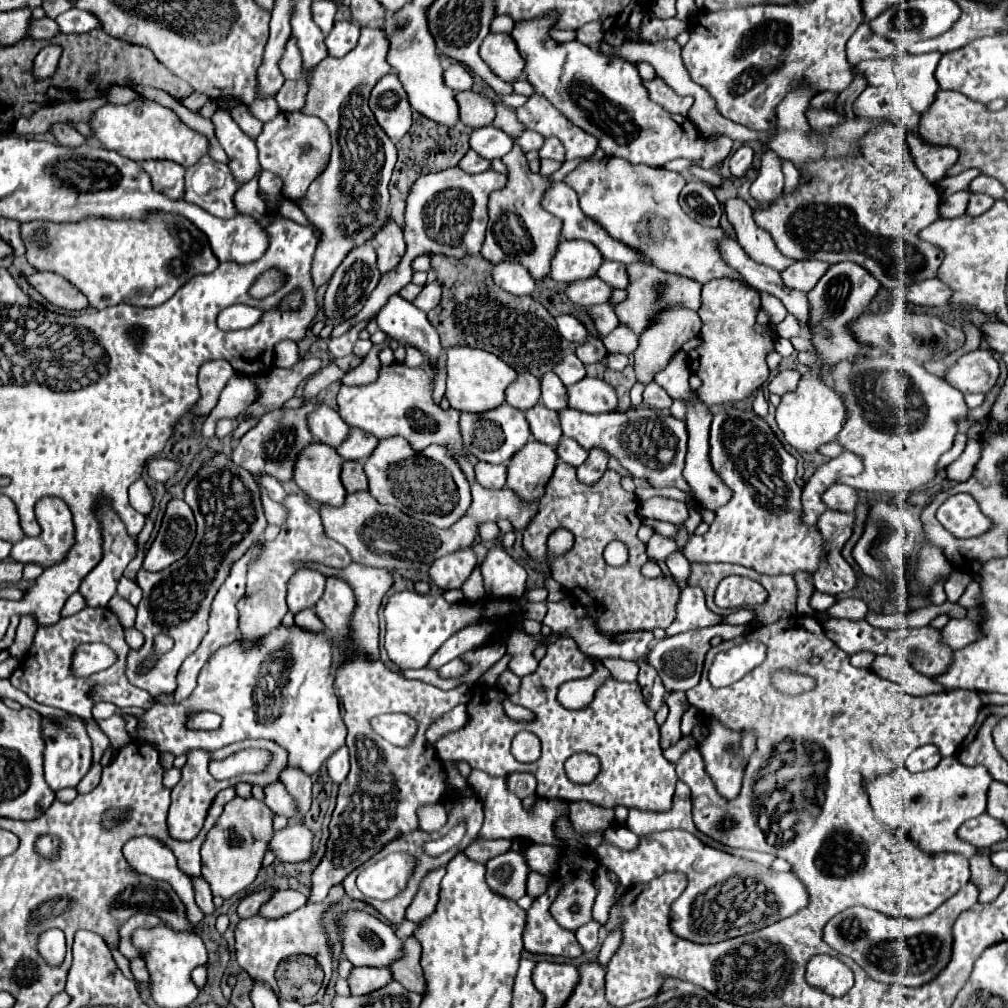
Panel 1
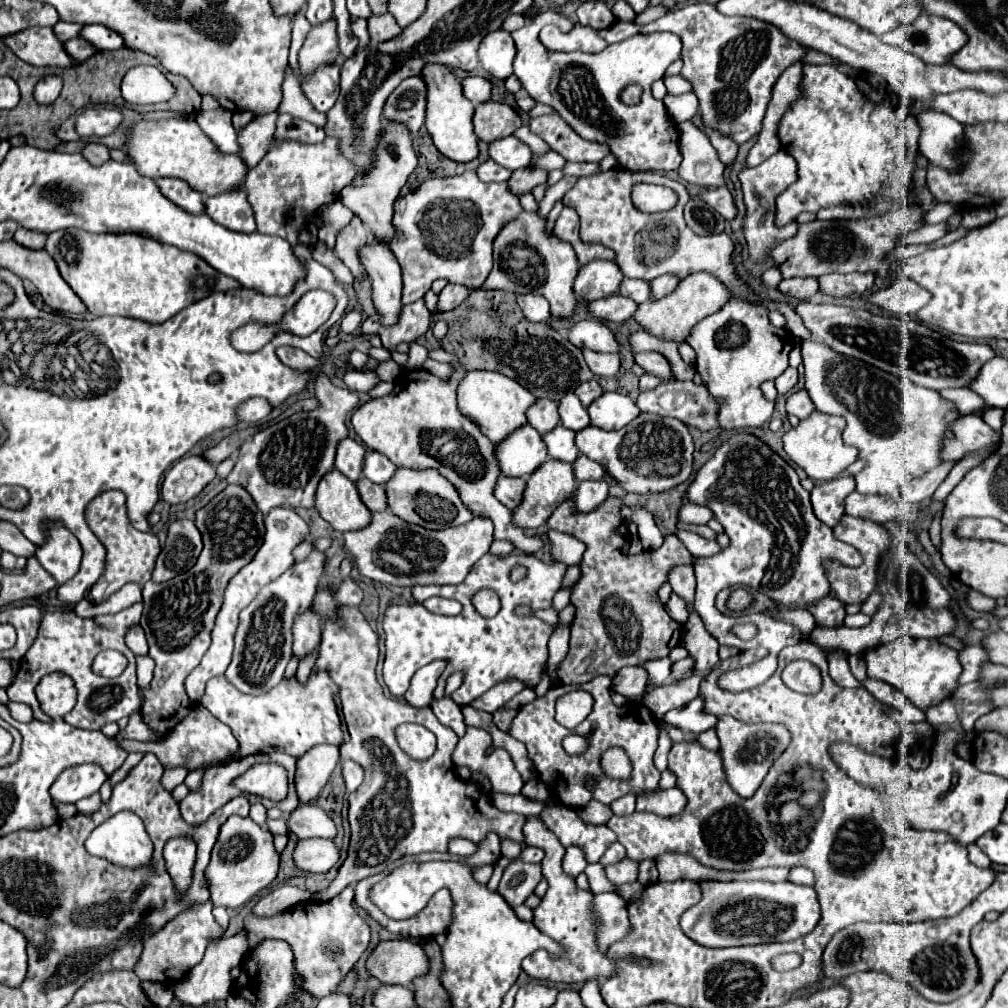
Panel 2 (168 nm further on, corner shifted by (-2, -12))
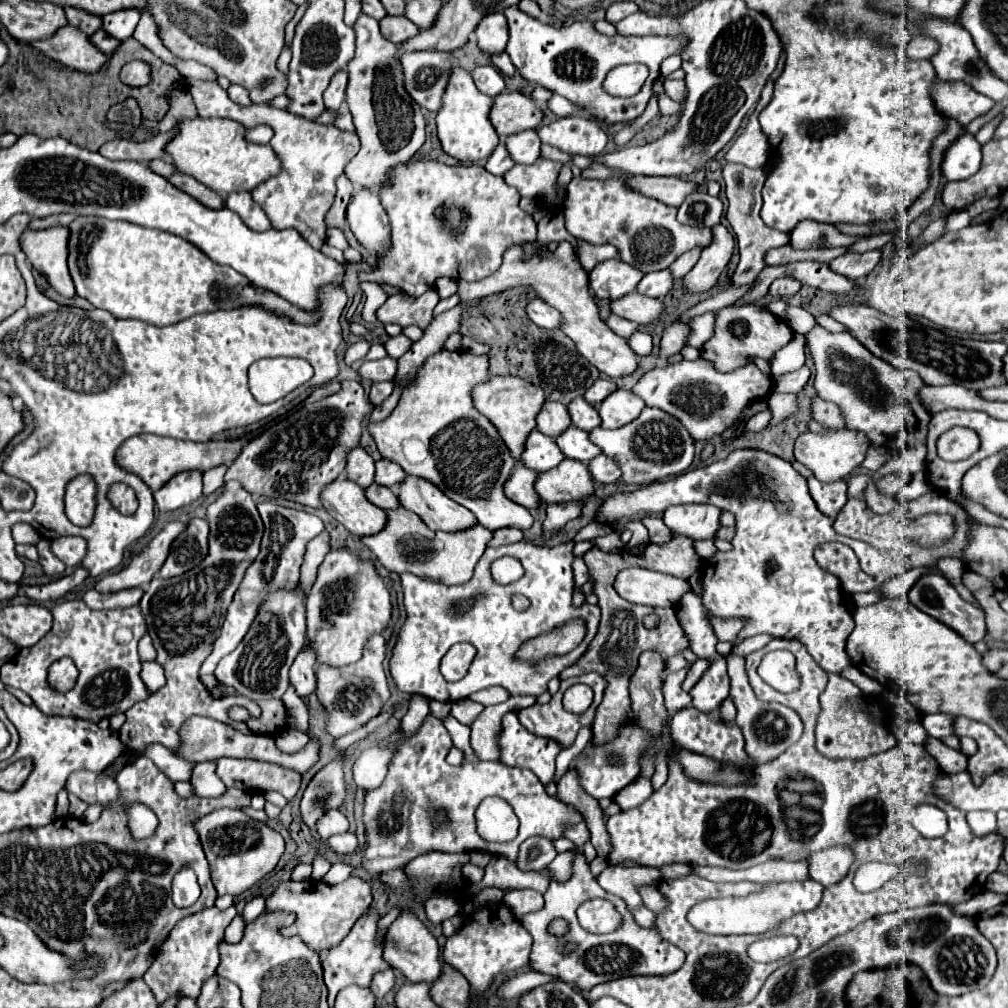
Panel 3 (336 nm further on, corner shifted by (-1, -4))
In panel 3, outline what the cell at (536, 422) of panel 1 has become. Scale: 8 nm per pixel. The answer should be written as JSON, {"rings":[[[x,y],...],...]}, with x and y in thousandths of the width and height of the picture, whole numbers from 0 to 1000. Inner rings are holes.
{"rings":[[[562,425],[562,429],[558,429],[554,435],[552,435],[552,440],[554,444],[558,446],[558,450],[562,454],[567,454],[567,456],[575,456],[575,458],[583,458],[585,454],[593,452],[595,446],[593,442],[589,442],[585,437],[583,437],[583,429],[577,429],[575,425]]]}

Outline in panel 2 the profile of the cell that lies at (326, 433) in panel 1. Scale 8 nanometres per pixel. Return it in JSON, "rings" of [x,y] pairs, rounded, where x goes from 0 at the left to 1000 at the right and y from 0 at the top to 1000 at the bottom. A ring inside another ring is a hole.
{"rings":[[[348,435],[338,437],[334,444],[334,454],[332,454],[332,464],[338,470],[354,478],[360,472],[360,456],[362,456],[362,444],[358,440],[354,440]]]}

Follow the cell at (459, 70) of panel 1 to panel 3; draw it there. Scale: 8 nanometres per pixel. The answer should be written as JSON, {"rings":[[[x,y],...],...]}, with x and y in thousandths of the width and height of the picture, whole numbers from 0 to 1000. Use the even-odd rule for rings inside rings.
{"rings":[[[474,65],[468,69],[468,79],[482,95],[494,95],[500,91],[500,75],[490,65]]]}

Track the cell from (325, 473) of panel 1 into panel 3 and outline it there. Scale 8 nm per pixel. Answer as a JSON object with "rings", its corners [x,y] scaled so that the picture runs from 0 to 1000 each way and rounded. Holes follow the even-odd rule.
{"rings":[[[335,474],[317,488],[321,506],[351,532],[367,532],[381,524],[383,508],[363,496],[361,486],[345,474]]]}

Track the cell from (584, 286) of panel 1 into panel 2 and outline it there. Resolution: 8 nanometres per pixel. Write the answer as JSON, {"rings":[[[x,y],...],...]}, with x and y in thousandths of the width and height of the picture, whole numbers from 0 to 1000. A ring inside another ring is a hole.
{"rings":[[[606,294],[602,298],[586,300],[584,308],[594,317],[600,317],[600,319],[620,319],[620,317],[624,317],[630,312],[632,302],[626,296],[620,296],[620,294]]]}

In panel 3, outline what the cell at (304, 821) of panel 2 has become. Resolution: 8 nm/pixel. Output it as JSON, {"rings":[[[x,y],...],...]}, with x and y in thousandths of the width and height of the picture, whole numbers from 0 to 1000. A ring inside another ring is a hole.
{"rings":[[[327,804],[327,806],[321,806],[321,810],[315,813],[313,823],[323,833],[331,827],[341,827],[345,823],[345,813],[337,804]]]}

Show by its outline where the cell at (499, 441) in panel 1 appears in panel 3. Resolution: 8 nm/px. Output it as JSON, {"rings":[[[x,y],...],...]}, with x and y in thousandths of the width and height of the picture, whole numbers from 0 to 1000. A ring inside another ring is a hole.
{"rings":[[[530,427],[526,429],[524,437],[522,437],[522,444],[518,448],[518,460],[526,466],[532,468],[542,468],[546,464],[550,464],[552,460],[556,460],[560,456],[560,450],[556,448],[554,440],[550,435]]]}

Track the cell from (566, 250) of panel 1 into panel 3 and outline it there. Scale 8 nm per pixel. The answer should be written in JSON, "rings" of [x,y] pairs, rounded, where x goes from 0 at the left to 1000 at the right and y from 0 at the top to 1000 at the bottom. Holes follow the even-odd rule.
{"rings":[[[615,256],[595,260],[583,270],[585,286],[593,296],[601,296],[601,298],[609,298],[629,290],[635,276],[637,270],[625,262],[619,262]]]}

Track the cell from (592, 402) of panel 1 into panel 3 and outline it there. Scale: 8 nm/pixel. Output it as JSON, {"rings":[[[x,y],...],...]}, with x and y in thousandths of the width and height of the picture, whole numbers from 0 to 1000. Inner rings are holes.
{"rings":[[[613,385],[601,397],[597,397],[597,401],[593,405],[597,423],[599,425],[615,425],[615,423],[627,419],[637,409],[639,403],[641,401],[633,393],[629,393],[629,389]]]}

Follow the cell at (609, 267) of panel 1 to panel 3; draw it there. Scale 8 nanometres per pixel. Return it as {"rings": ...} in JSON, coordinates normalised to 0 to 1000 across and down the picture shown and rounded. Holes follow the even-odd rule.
{"rings":[[[655,268],[655,270],[643,270],[637,274],[633,280],[633,290],[647,294],[647,296],[657,296],[665,290],[667,286],[667,274],[665,268]]]}

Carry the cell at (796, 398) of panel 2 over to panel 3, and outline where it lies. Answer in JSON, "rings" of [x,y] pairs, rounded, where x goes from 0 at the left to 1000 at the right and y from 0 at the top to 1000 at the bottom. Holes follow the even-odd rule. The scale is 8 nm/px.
{"rings":[[[813,393],[806,395],[806,415],[813,421],[819,421],[823,425],[837,425],[835,413],[831,409],[831,403],[819,397],[813,397]]]}

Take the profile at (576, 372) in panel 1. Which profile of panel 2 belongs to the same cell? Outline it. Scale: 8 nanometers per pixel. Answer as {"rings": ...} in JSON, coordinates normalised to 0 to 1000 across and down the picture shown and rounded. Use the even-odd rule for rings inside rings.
{"rings":[[[588,375],[588,377],[584,377],[582,381],[576,381],[576,383],[570,387],[570,391],[572,391],[574,397],[578,399],[578,403],[582,405],[586,399],[590,399],[590,397],[598,391],[598,385],[596,385],[594,379]]]}

